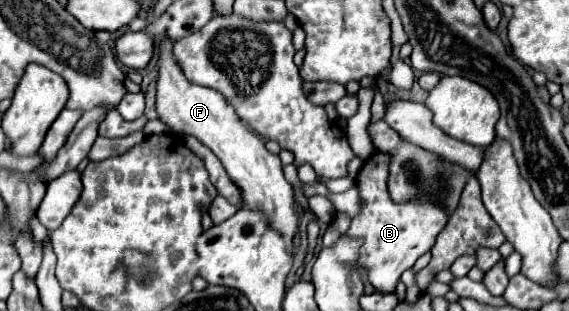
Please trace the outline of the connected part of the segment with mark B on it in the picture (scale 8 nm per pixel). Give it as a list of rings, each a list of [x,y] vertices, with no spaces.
[[[376,152],[370,160],[364,162],[356,178],[356,184],[360,186],[362,210],[358,216],[352,218],[350,228],[344,234],[348,238],[364,240],[358,252],[356,266],[362,266],[366,270],[368,282],[374,286],[374,292],[378,294],[390,294],[396,288],[402,272],[408,270],[422,254],[432,250],[436,236],[448,222],[444,208],[434,200],[418,198],[408,204],[392,202],[386,188],[386,176],[388,176],[386,154]]]

